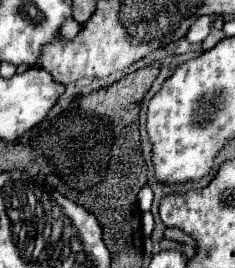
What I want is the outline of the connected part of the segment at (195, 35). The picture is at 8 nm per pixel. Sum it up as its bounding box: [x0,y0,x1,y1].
[186,16,212,42]

